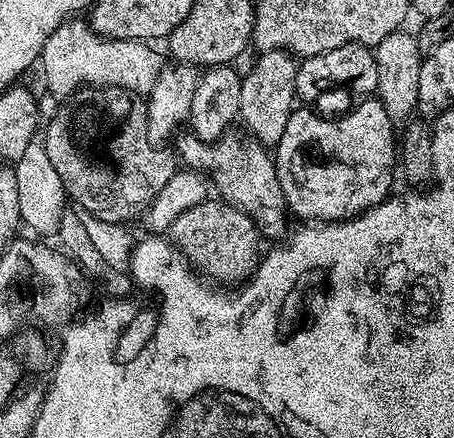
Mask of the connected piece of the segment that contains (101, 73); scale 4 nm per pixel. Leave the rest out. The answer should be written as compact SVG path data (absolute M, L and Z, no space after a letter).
M84 19L63 21L46 39L46 47L38 61L44 64L44 81L56 97L68 99L77 89L89 85L113 85L132 93L147 95L156 85L162 68L160 57L151 44L142 41L115 41L99 37Z

